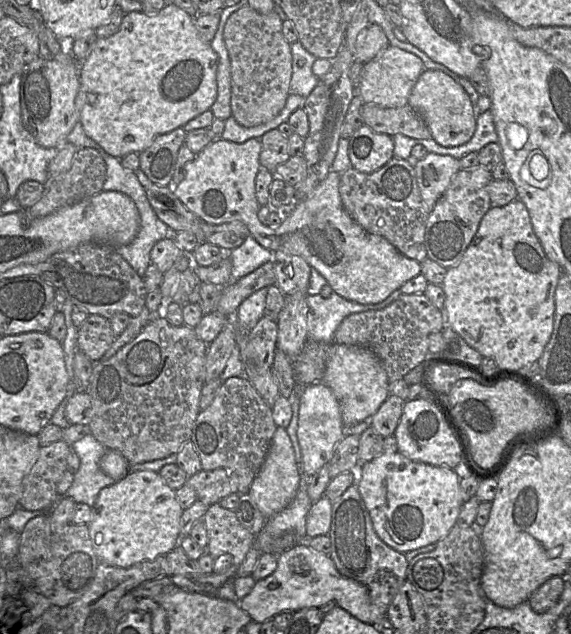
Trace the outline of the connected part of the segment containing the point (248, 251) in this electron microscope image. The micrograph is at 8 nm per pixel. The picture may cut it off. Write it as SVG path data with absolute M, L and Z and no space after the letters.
M251 235L245 239L242 245L228 253L232 263L228 283L237 282L261 265L271 261L273 257L273 252L262 247Z

